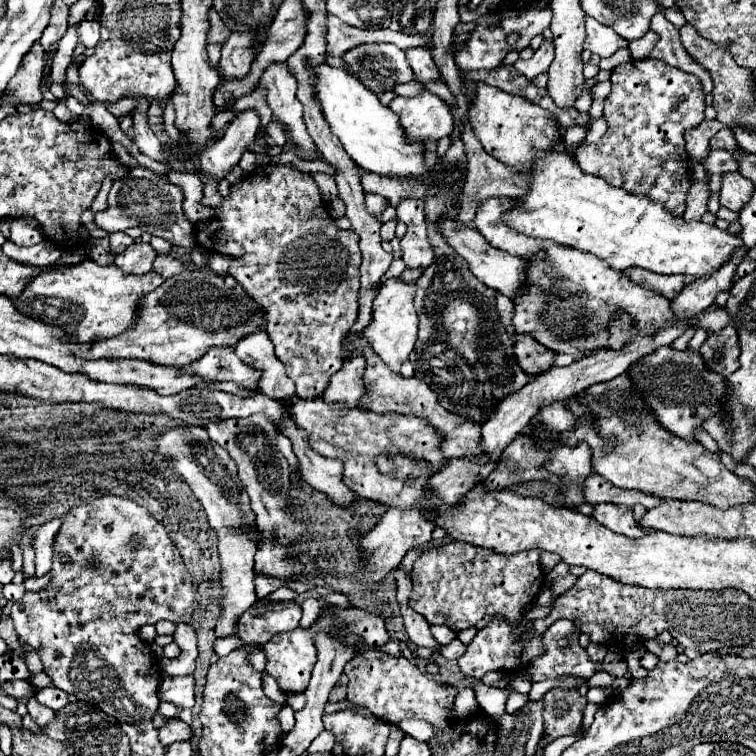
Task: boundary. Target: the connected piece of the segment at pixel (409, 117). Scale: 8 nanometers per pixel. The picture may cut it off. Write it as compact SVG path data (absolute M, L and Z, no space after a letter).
M420 92L412 98L396 96L390 110L400 116L410 142L426 142L428 138L440 140L442 136L448 136L454 126L448 104L432 92Z

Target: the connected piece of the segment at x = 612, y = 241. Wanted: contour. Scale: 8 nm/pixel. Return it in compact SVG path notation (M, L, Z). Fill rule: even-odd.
M538 152L536 166L528 176L530 192L526 198L518 198L520 204L514 210L504 214L506 224L532 238L554 240L558 244L590 252L606 260L614 270L642 268L656 274L690 274L694 278L702 278L724 266L732 254L744 246L744 242L740 242L740 234L730 234L728 230L720 230L704 222L686 222L684 218L670 214L660 202L648 196L628 194L624 188L614 188L598 176L584 174L564 152Z

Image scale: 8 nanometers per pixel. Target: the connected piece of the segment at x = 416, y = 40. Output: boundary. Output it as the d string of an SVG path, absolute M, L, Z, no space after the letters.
M328 14L328 54L342 56L344 52L352 50L352 46L362 46L370 42L390 42L402 50L410 46L428 46L432 48L432 30L428 30L422 36L408 36L408 34L398 34L386 28L372 28L372 30L362 30L344 24L340 18Z

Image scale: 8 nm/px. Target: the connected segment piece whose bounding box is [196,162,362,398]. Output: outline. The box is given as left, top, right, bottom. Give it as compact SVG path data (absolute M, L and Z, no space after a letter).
M264 164L264 166L258 166L256 172L248 174L246 178L242 178L238 184L232 184L230 186L230 196L224 198L220 196L218 192L218 184L212 182L212 178L204 178L204 174L198 172L198 176L202 178L202 184L204 184L204 194L202 194L202 206L208 206L212 208L212 218L208 220L208 226L206 224L198 224L198 230L196 230L196 240L200 246L204 246L206 250L210 252L220 252L220 254L226 254L226 256L232 256L232 258L238 258L238 268L230 268L230 274L244 286L244 290L266 310L266 318L268 318L268 336L270 340L274 342L274 348L276 348L276 358L286 366L286 372L288 376L296 382L296 392L300 398L312 398L312 396L318 396L324 392L330 376L334 372L338 372L342 368L342 340L346 338L350 326L354 324L354 320L358 318L358 290L360 290L360 264L362 264L362 256L360 256L360 248L358 248L358 242L360 242L360 236L354 232L354 230L340 230L328 216L328 206L326 202L322 200L320 196L320 190L318 190L318 184L314 182L314 178L310 174L304 174L300 170L296 170L294 166L290 164Z

